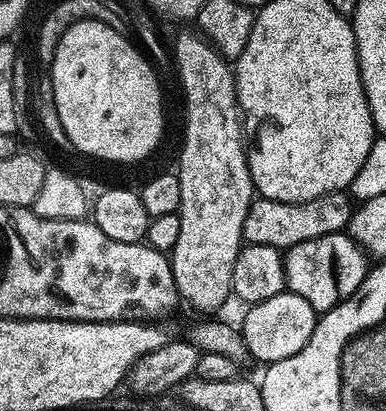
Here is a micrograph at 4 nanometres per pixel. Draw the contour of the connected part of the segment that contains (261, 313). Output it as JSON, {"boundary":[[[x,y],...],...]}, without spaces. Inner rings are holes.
{"boundary":[[[288,289],[275,297],[267,297],[267,301],[259,301],[248,308],[245,320],[239,323],[239,330],[245,348],[250,356],[258,359],[261,365],[278,363],[303,349],[307,341],[311,341],[311,333],[317,327],[319,313],[303,297],[299,297]]]}

